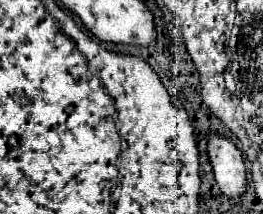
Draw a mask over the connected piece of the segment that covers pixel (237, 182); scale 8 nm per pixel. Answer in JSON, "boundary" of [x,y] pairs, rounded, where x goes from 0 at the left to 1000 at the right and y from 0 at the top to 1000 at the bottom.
{"boundary":[[[798,617],[783,645],[791,645],[791,738],[806,757],[821,850],[852,907],[897,925],[935,860],[920,710],[867,636],[844,636],[829,617]]]}

